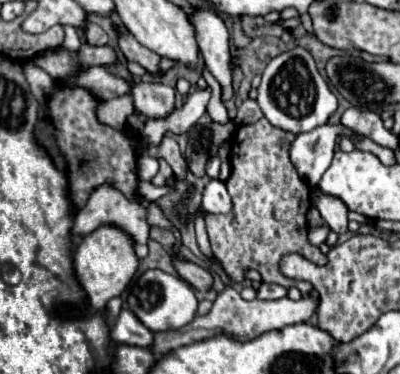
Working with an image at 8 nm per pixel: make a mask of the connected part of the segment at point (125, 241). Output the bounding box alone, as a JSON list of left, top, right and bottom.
[74,225,138,309]

